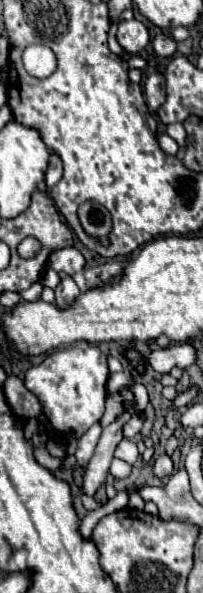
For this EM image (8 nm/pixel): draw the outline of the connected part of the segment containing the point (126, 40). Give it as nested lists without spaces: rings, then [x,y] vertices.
[[[137,19],[121,21],[121,23],[119,23],[119,31],[117,31],[117,41],[119,41],[119,45],[121,45],[127,53],[135,55],[135,53],[139,53],[141,49],[147,47],[147,43],[149,43],[149,31],[147,31],[147,27],[145,27],[141,21],[137,21]]]

